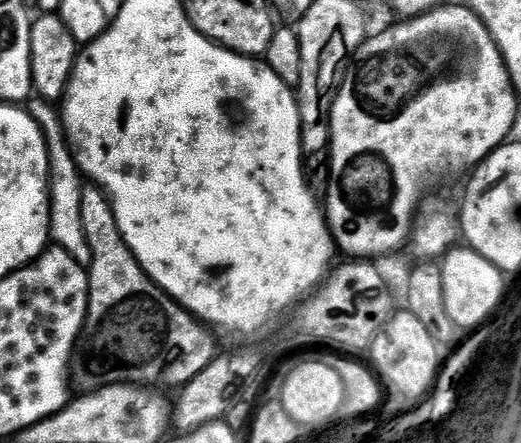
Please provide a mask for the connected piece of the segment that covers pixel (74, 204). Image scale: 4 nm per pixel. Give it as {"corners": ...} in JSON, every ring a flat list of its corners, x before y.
{"corners":[[34,98,29,101,30,117,38,123,44,134,50,159,50,239,59,248,63,248,76,262,89,266,92,262,92,250,84,238,84,222,80,222,80,202,84,177,78,163,74,161,74,153,70,150,70,143,66,141,66,133,55,105,51,101]]}

